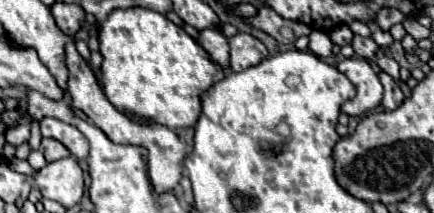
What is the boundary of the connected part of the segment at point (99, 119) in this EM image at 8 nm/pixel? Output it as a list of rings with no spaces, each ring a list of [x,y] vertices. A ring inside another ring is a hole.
[[[74,42],[66,44],[66,66],[70,70],[68,80],[68,92],[72,96],[72,108],[82,110],[112,142],[116,144],[134,144],[134,146],[146,146],[150,152],[150,180],[154,180],[154,188],[158,192],[176,192],[176,186],[182,178],[182,160],[188,154],[186,144],[176,136],[174,130],[154,124],[154,122],[138,122],[130,120],[126,114],[118,112],[108,98],[104,96],[98,80],[94,78],[90,66],[84,62],[84,58],[78,54]]]

